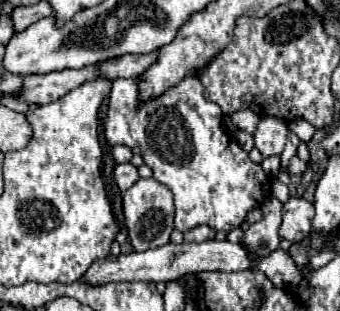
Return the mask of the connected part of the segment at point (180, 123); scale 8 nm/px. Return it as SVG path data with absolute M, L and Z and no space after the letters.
M185 77L165 93L151 99L139 97L137 79L113 79L111 83L107 119L103 123L105 139L109 145L127 145L133 153L141 155L145 165L153 169L153 177L171 189L175 197L175 229L181 233L199 225L209 225L215 231L229 233L245 221L251 209L261 207L265 199L271 197L271 179L263 173L261 165L253 163L239 143L221 129L221 121L221 109L203 99L203 83L197 77Z

